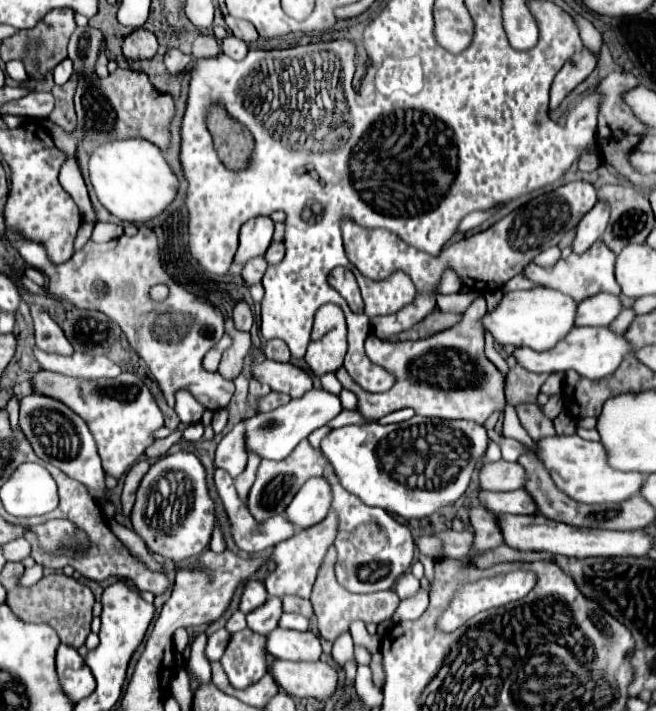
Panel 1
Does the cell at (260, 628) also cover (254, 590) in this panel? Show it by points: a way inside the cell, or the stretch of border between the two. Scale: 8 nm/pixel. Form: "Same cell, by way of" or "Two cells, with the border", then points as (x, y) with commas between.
Two cells, with the border (246, 615), (249, 614), (249, 612), (256, 610), (260, 605), (263, 605), (267, 601), (268, 595)

